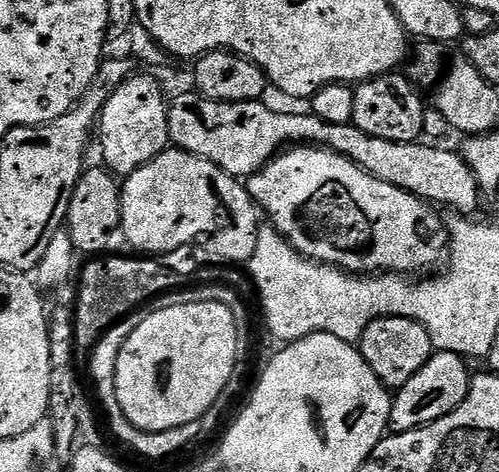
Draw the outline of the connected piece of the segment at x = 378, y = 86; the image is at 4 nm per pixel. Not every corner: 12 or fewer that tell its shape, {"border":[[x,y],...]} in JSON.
{"border":[[378,74],[355,86],[351,121],[381,140],[423,138],[410,77]]}

